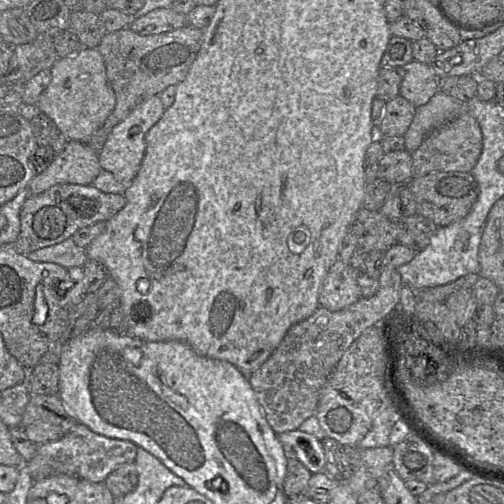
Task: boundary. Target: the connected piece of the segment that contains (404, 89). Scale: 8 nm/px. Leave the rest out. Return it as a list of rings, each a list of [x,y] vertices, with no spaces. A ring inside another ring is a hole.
[[[412,60],[398,68],[400,95],[415,108],[426,104],[438,91],[438,78],[432,66]]]

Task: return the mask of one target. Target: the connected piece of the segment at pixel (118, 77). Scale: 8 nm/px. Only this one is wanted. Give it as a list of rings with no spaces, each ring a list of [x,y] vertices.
[[[193,25],[182,26],[176,30],[155,35],[140,35],[129,27],[114,32],[107,32],[102,37],[97,49],[103,57],[106,76],[115,93],[116,104],[103,126],[90,137],[86,144],[96,152],[100,152],[113,128],[124,120],[139,102],[149,96],[159,95],[168,86],[176,86],[181,82],[186,77],[190,66],[198,54],[202,43],[202,36],[203,29]]]

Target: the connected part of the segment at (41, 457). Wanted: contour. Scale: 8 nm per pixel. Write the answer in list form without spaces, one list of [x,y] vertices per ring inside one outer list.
[[[78,422],[62,438],[38,445],[34,456],[26,464],[34,481],[67,474],[92,483],[104,483],[112,470],[126,462],[134,462],[137,446],[128,440],[109,438],[93,432]]]

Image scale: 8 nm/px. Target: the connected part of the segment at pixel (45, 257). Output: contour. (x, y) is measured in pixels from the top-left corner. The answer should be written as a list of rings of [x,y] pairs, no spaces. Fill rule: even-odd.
[[[68,238],[53,246],[41,248],[26,255],[34,262],[49,262],[66,269],[83,267],[88,260],[86,248],[78,247],[72,238]]]

